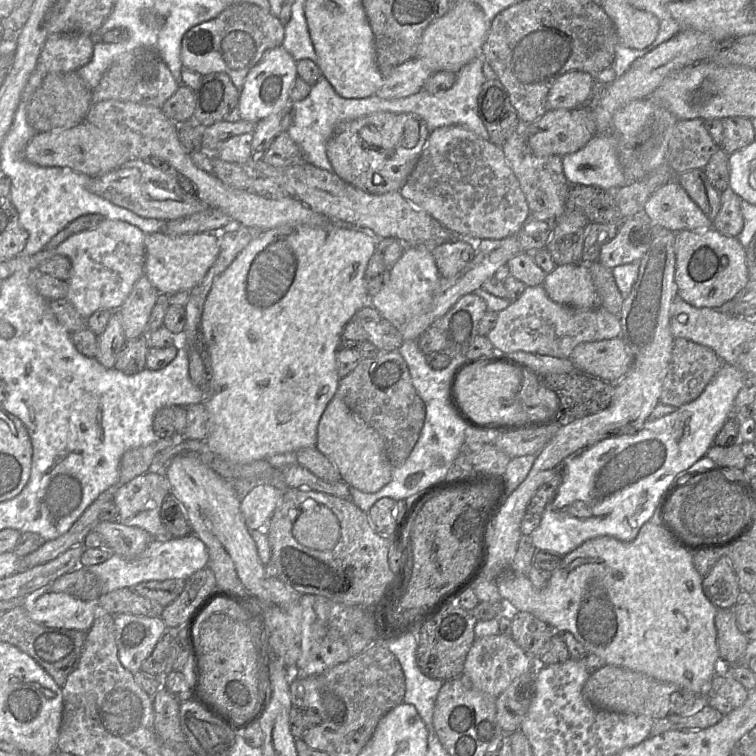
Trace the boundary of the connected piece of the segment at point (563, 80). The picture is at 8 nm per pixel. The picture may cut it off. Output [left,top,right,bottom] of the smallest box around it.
[548,71,595,110]

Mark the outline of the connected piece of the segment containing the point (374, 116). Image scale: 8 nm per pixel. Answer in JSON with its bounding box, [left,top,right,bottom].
[326,112,428,194]

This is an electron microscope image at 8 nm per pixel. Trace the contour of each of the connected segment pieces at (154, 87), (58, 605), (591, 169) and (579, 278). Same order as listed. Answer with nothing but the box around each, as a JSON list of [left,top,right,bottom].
[[92,47,179,108],[28,588,97,632],[562,133,626,191],[542,264,601,310]]

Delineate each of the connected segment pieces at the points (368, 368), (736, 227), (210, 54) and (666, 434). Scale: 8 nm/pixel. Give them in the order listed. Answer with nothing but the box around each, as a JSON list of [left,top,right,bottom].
[[335,351,426,468],[713,189,743,238],[181,3,284,91],[530,363,747,556]]

